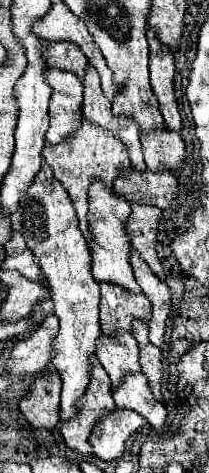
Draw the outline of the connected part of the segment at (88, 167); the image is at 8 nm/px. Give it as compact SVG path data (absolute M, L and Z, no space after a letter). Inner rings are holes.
M82 118L82 124L74 132L72 140L60 142L54 146L46 144L42 150L42 156L44 156L44 162L52 168L54 176L62 182L62 186L70 194L72 204L74 204L78 218L80 218L80 230L86 236L86 240L90 240L88 222L86 222L88 186L90 186L90 182L94 182L94 178L100 178L104 184L112 186L112 182L122 174L122 170L130 170L130 160L128 160L128 152L124 150L124 144L118 138L114 138L110 134L110 130L104 130L102 126L96 126L92 122L86 122L86 118Z

